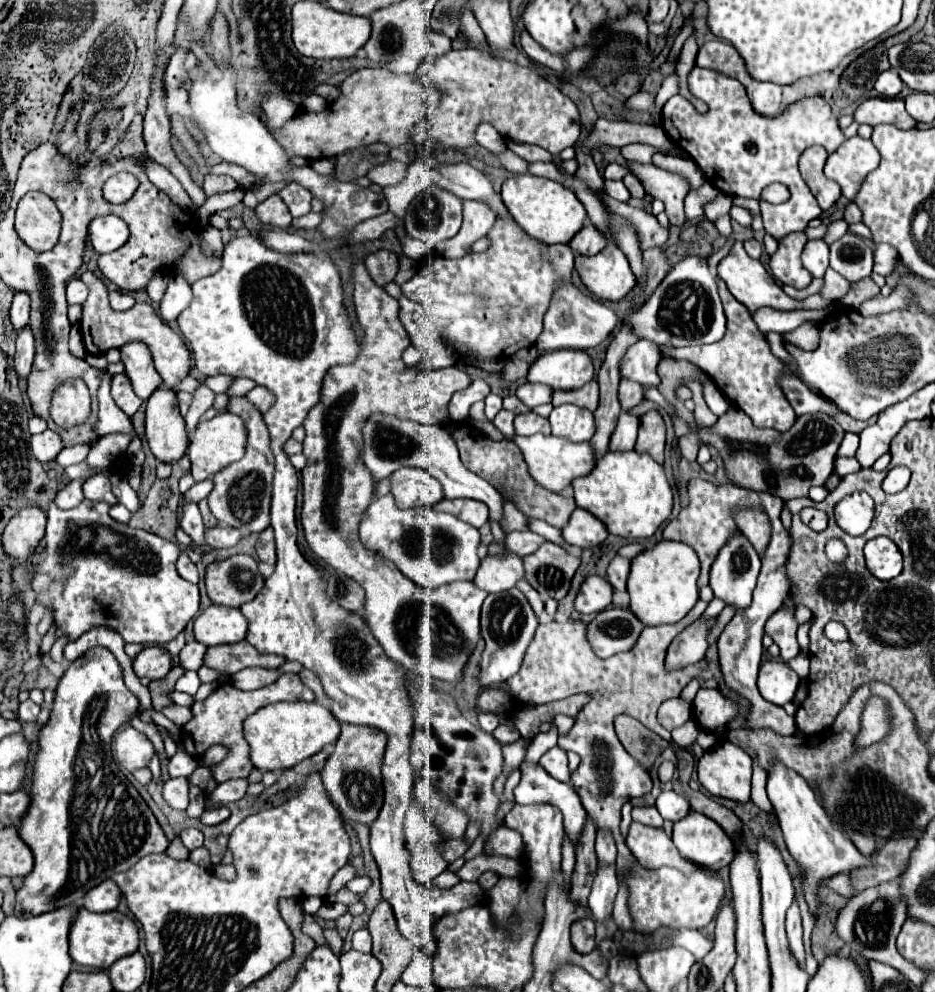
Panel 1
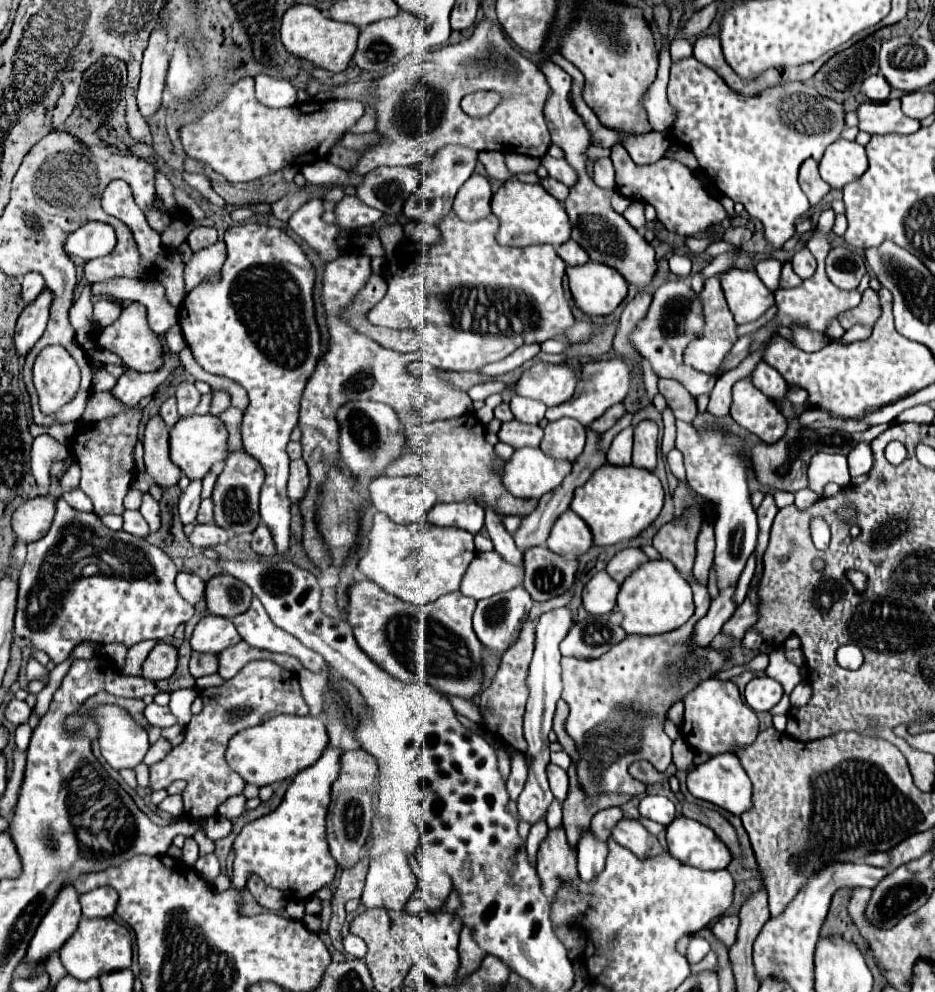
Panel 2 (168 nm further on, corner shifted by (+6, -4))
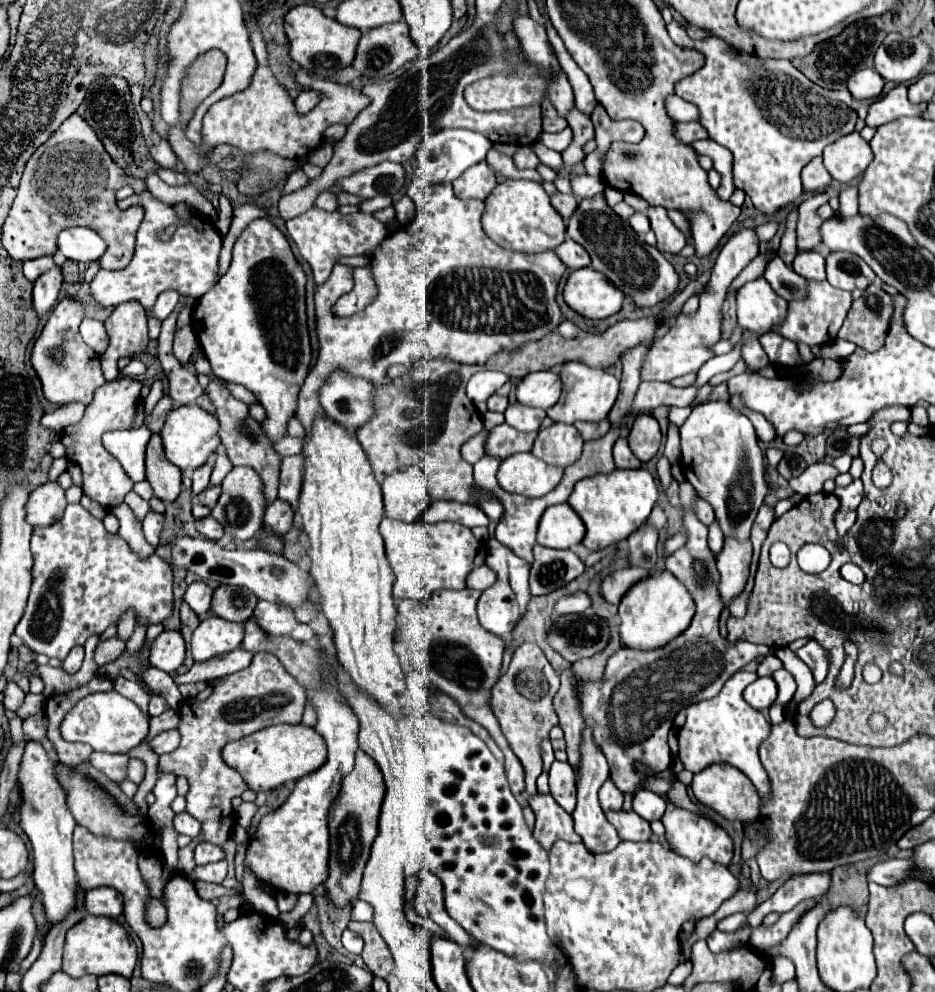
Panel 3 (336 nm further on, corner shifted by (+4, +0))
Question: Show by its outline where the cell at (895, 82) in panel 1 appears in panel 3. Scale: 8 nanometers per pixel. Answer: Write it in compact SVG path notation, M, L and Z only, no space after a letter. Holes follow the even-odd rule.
M863 69L849 77L847 85L855 99L877 99L883 91L885 79L875 69Z

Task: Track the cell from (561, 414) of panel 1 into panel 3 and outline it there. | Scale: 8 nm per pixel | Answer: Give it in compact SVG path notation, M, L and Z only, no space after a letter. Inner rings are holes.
M553 423L539 431L531 453L549 465L569 467L581 457L583 437L573 425Z

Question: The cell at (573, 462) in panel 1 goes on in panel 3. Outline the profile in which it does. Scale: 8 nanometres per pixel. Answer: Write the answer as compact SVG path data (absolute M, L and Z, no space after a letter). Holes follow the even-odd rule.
M515 453L507 457L497 473L501 489L525 497L543 497L553 491L563 477L563 467L545 465L531 453Z

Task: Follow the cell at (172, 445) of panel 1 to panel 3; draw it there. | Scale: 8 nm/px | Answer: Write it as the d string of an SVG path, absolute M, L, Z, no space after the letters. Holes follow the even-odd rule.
M153 433L149 439L145 473L147 473L147 481L153 487L155 497L163 501L177 499L181 491L181 469L177 469L171 461L167 461L159 433Z

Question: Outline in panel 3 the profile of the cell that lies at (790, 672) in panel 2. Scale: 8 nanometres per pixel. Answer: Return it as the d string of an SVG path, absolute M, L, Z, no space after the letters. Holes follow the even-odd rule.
M779 669L779 671L775 671L775 673L773 673L773 679L775 679L777 687L779 687L779 697L777 697L777 703L787 705L787 703L793 699L795 689L797 689L797 683L795 683L793 675L791 675L789 671L785 671L785 669Z

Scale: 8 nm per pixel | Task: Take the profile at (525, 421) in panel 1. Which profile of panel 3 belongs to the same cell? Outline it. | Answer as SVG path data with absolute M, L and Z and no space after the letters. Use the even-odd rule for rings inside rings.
M503 423L503 425L497 425L495 429L491 429L487 443L485 443L485 453L499 457L499 459L507 459L513 453L531 451L535 437L537 437L537 431L521 433L521 431L513 429L511 425Z

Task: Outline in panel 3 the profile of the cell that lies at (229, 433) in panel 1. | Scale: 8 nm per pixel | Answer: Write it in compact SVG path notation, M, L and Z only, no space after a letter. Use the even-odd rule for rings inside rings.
M185 405L185 407L177 407L167 415L165 427L161 429L161 437L163 437L163 447L165 447L165 455L167 459L177 465L179 469L199 469L201 465L205 465L207 457L211 453L217 451L217 447L221 445L219 439L219 421L215 419L215 415L203 411L197 405Z

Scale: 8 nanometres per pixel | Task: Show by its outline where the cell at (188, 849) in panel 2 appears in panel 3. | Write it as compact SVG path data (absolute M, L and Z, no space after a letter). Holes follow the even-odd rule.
M201 843L195 847L195 863L197 865L207 865L207 863L213 863L213 861L219 861L223 859L223 849L213 845L213 843Z

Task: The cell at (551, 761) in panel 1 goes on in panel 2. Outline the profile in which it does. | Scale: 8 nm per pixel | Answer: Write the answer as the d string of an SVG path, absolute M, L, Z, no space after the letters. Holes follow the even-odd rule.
M549 763L547 765L547 775L549 775L549 785L551 785L551 791L553 791L555 799L563 803L565 797L567 797L567 771Z

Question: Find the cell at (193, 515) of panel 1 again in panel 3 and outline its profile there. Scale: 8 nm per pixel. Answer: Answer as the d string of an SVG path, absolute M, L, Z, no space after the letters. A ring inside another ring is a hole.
M203 465L193 473L193 485L191 485L193 495L197 495L197 493L201 493L201 491L205 491L209 487L209 475L211 475L209 465Z

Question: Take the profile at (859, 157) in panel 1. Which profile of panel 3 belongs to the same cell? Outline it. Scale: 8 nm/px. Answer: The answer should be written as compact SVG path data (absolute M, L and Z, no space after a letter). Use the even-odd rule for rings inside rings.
M853 131L827 145L823 151L823 161L835 181L849 183L855 177L863 175L863 171L873 161L873 153L869 143L863 141L857 131Z

